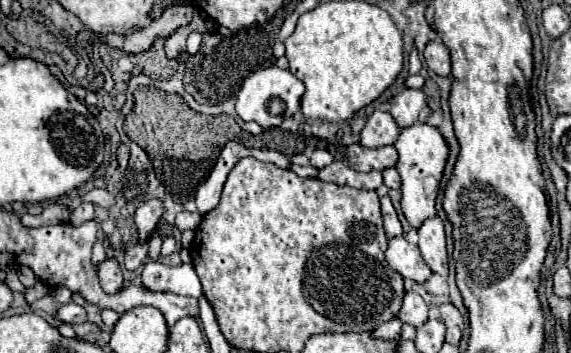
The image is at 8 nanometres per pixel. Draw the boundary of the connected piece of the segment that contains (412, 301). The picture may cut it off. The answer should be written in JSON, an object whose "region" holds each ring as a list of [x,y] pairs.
{"region":[[[408,292],[404,296],[404,302],[402,302],[402,308],[400,308],[398,318],[404,324],[412,324],[412,326],[418,328],[418,326],[422,326],[428,320],[428,304],[422,300],[420,294]]]}

